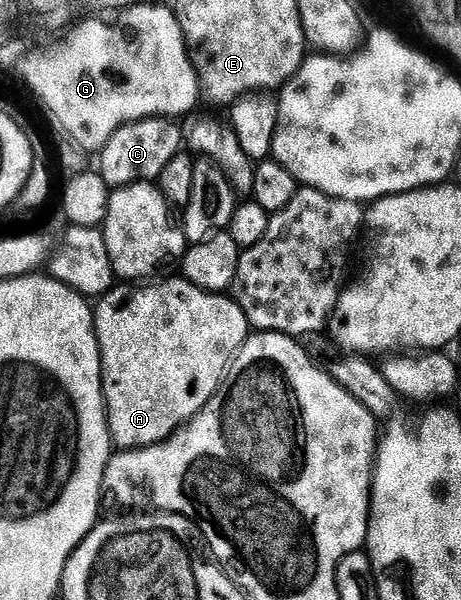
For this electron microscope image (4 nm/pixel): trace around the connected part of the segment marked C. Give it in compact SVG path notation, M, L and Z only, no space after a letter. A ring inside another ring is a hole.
M146 117L132 125L122 125L100 150L101 161L97 165L107 186L112 189L158 180L161 171L171 163L185 147L185 129L175 119Z

